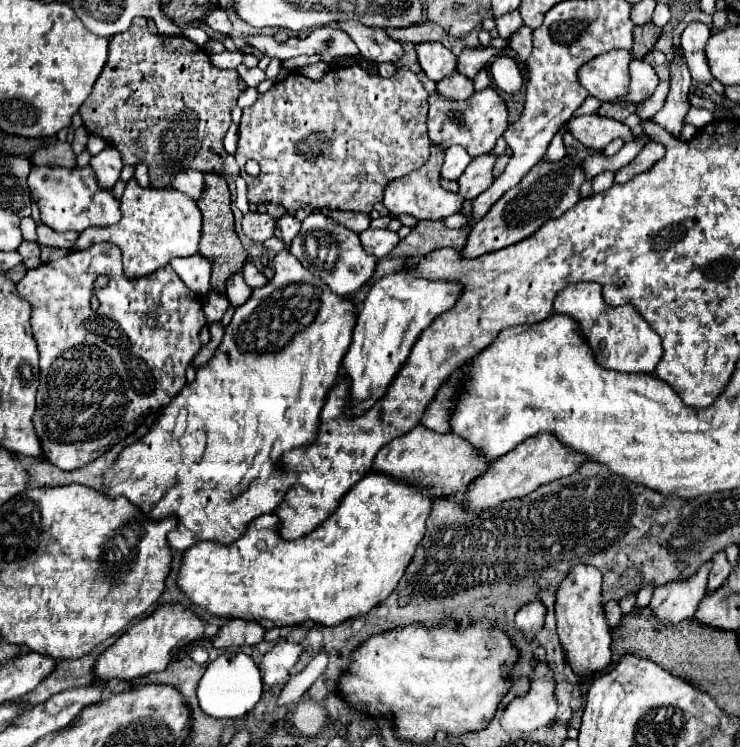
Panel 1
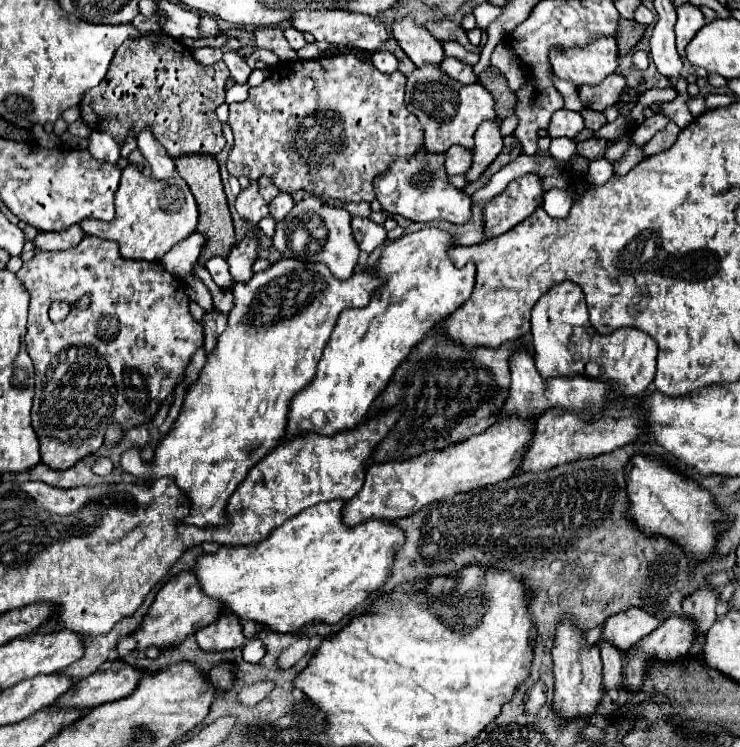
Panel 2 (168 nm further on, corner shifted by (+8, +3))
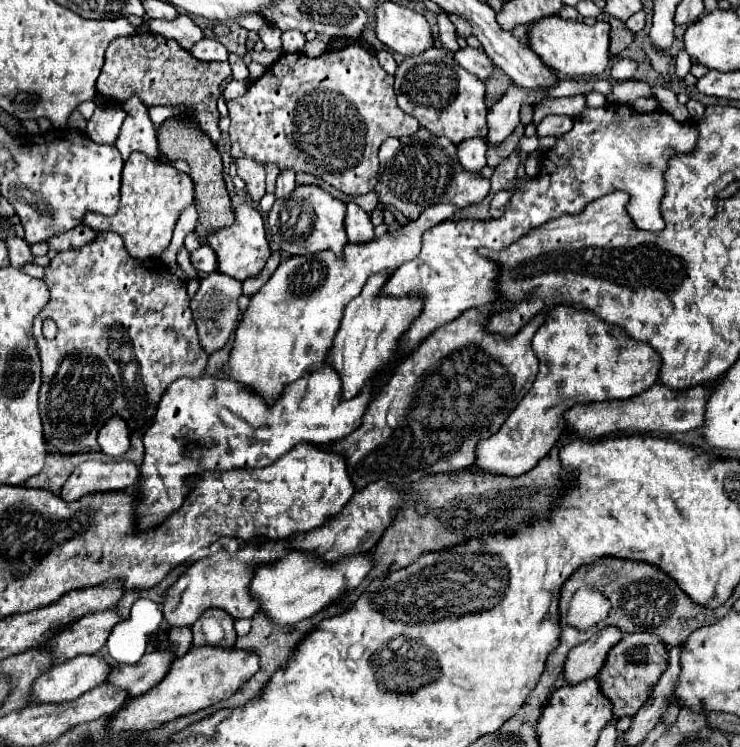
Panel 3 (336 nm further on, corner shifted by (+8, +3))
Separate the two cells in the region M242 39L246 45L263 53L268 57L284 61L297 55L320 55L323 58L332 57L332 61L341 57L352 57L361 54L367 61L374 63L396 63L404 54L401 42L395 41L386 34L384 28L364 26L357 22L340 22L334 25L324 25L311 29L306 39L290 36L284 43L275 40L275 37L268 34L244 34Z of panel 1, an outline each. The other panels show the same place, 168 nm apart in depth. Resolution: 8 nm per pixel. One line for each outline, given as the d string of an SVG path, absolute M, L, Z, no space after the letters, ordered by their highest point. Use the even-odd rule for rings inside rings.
M340 22L337 26L350 36L367 61L396 63L404 54L401 42L393 40L384 28L364 26L357 22Z
M337 24L324 25L311 29L306 39L290 36L284 43L275 40L268 34L244 34L246 45L268 57L284 61L297 55L320 55L332 57L332 61L341 57L352 57L360 54L356 43L350 36L339 29Z

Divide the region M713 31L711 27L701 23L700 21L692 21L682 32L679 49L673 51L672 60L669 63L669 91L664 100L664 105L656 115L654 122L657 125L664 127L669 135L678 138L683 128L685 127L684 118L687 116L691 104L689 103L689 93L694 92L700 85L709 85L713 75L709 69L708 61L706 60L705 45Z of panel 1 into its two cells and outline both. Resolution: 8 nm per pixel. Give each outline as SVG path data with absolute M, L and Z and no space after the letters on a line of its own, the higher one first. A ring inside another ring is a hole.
M692 21L682 32L679 49L692 77L691 91L700 85L709 85L713 75L706 60L705 45L713 31L700 21Z
M680 49L673 51L672 60L669 63L669 91L664 100L664 105L656 115L654 122L664 127L669 135L678 138L685 127L684 118L687 116L691 104L689 93L691 91L692 77L685 64L685 58Z

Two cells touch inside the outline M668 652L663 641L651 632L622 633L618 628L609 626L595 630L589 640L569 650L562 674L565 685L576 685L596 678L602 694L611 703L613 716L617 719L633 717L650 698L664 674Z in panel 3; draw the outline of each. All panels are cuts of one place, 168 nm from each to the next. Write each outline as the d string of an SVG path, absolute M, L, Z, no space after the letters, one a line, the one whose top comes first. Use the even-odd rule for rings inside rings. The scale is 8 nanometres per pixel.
M609 626L597 629L589 640L569 650L562 674L565 685L576 685L595 678L606 661L609 650L624 636L618 628Z
M651 632L624 633L620 641L609 650L606 661L595 678L602 694L611 703L613 716L617 719L633 717L647 702L667 668L668 652L663 641Z

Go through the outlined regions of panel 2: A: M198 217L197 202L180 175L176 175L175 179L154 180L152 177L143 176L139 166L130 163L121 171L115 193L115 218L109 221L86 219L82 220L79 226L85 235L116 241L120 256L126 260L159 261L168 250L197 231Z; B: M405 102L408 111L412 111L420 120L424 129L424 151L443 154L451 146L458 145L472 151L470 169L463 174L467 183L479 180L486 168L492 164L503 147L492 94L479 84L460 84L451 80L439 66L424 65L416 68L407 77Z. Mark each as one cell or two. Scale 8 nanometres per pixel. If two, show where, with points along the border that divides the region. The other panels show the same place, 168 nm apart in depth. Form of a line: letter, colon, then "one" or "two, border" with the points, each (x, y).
A: one
B: two, border (497, 118), (484, 121), (475, 130), (473, 133), (474, 143), (472, 150)

